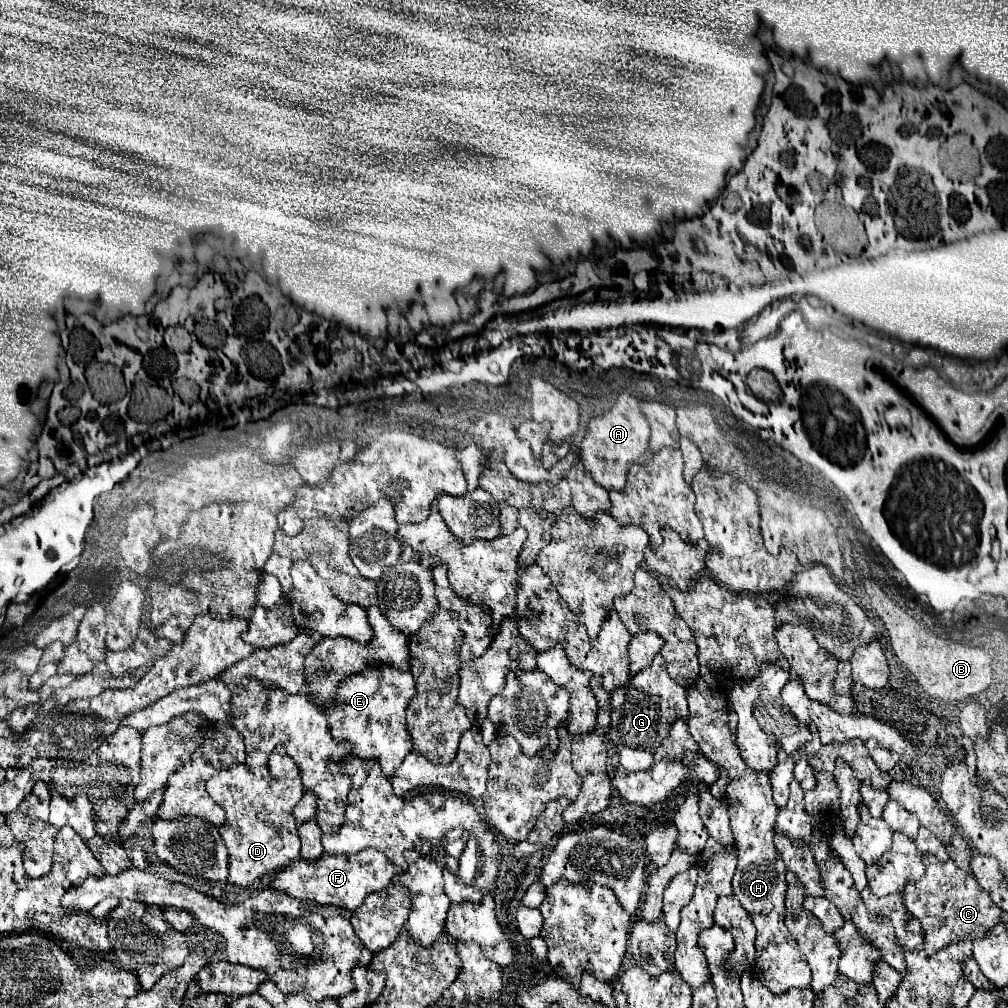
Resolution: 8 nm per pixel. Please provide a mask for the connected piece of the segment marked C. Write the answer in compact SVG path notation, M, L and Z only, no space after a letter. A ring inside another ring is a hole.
M934 854L924 856L924 866L926 874L916 882L906 884L904 906L922 924L924 952L928 956L936 954L940 948L948 944L976 940L1000 922L1002 910L992 902L988 892L980 890L976 878L970 872L962 872L952 860L940 862Z

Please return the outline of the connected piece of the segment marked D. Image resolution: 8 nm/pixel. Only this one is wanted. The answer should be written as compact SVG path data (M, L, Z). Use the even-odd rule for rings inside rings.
M273 751L268 758L268 767L272 778L256 778L244 764L234 764L228 770L222 770L214 774L206 782L206 790L212 796L216 804L220 804L226 810L226 822L220 826L220 836L230 852L230 882L238 886L252 886L262 876L276 872L296 858L300 858L300 840L298 840L298 824L292 816L294 806L304 796L304 786L300 780L300 772L295 761L287 754L279 754Z

